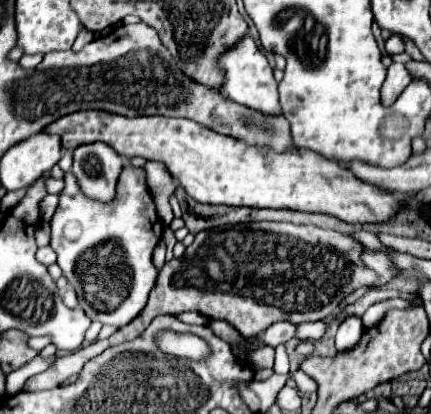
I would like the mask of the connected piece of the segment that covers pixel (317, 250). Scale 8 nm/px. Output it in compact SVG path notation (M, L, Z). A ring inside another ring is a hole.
M249 222L249 224L233 224L233 226L203 230L195 236L195 242L185 250L181 260L173 258L171 262L165 262L165 266L159 272L157 286L149 294L145 310L133 322L129 322L129 326L117 330L107 340L93 342L85 348L79 348L77 352L57 358L45 372L31 376L25 382L23 390L47 390L63 384L71 376L77 376L83 364L93 356L101 354L105 348L141 336L143 330L149 326L149 322L159 314L177 316L181 312L195 310L207 318L229 322L241 336L257 336L277 320L289 320L293 324L325 320L343 302L343 298L349 292L353 292L359 286L371 286L375 282L377 274L361 266L359 258L361 250L363 246L347 234L339 234L335 230L323 230L317 226L297 226L289 222Z

